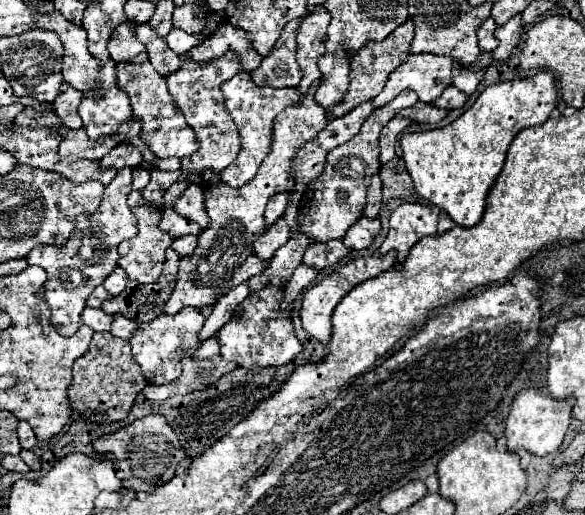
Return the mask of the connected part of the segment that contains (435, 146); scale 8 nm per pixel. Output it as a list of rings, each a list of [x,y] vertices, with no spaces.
[[[541,71],[529,79],[487,87],[459,119],[443,129],[403,135],[403,159],[417,193],[443,209],[457,225],[473,227],[485,211],[487,193],[503,169],[513,137],[525,127],[545,123],[555,107],[555,73]]]

